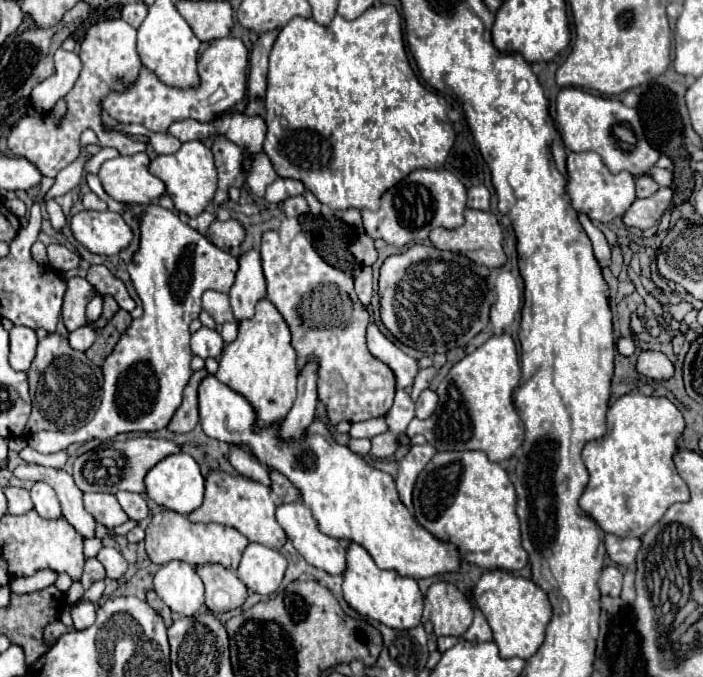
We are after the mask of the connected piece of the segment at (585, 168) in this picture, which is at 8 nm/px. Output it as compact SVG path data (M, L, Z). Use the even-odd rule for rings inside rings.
M570 153L568 155L568 185L566 191L572 199L572 207L576 211L586 213L592 221L608 223L616 219L620 213L626 213L626 209L634 203L634 177L630 173L618 173L612 175L606 165L602 163L598 153Z

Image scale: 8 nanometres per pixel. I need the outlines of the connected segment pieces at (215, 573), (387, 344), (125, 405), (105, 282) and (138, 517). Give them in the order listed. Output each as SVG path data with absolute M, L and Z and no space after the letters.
M204 563L196 565L196 573L206 587L206 607L214 615L242 607L246 601L246 585L238 579L236 571L216 563Z
M374 323L368 325L366 343L368 343L370 353L392 369L392 373L396 377L396 387L398 389L404 389L406 385L412 385L412 381L414 381L414 377L418 373L416 359L406 355L394 341L384 337Z
M152 201L138 215L138 221L140 221L140 249L134 253L132 261L128 263L128 273L142 299L144 315L142 315L142 319L132 321L130 329L120 337L112 355L102 365L102 373L104 373L102 403L100 403L94 419L74 433L40 431L26 437L28 445L42 454L65 450L74 443L84 443L90 439L112 439L118 433L164 429L170 423L176 409L180 407L184 387L188 385L188 379L192 377L192 369L190 369L192 351L190 351L188 325L200 313L200 297L206 289L230 291L230 287L234 283L238 259L234 259L230 253L212 245L202 233L188 227L176 213L172 213L164 207L160 207L156 201Z
M92 265L92 267L88 269L88 273L86 273L86 279L88 279L88 283L90 283L98 293L102 293L102 295L112 295L122 309L132 311L132 309L136 307L134 299L132 299L132 297L128 295L128 291L126 291L126 285L122 283L122 279L114 277L104 265Z
M120 491L116 493L118 503L122 505L124 513L132 519L132 521L142 521L148 517L148 505L146 499L140 493L130 493L130 491Z

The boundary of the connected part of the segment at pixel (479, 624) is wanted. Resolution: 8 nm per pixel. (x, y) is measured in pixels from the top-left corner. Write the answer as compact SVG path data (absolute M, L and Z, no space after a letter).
M478 607L474 609L474 621L472 621L470 629L464 633L464 639L468 639L468 641L492 641L492 629L486 623L486 619Z

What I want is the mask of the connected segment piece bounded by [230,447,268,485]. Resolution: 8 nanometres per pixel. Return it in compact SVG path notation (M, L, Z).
M230 447L230 465L244 477L254 479L254 481L264 481L268 485L268 471L254 461L254 457L250 453L246 453L240 447Z

